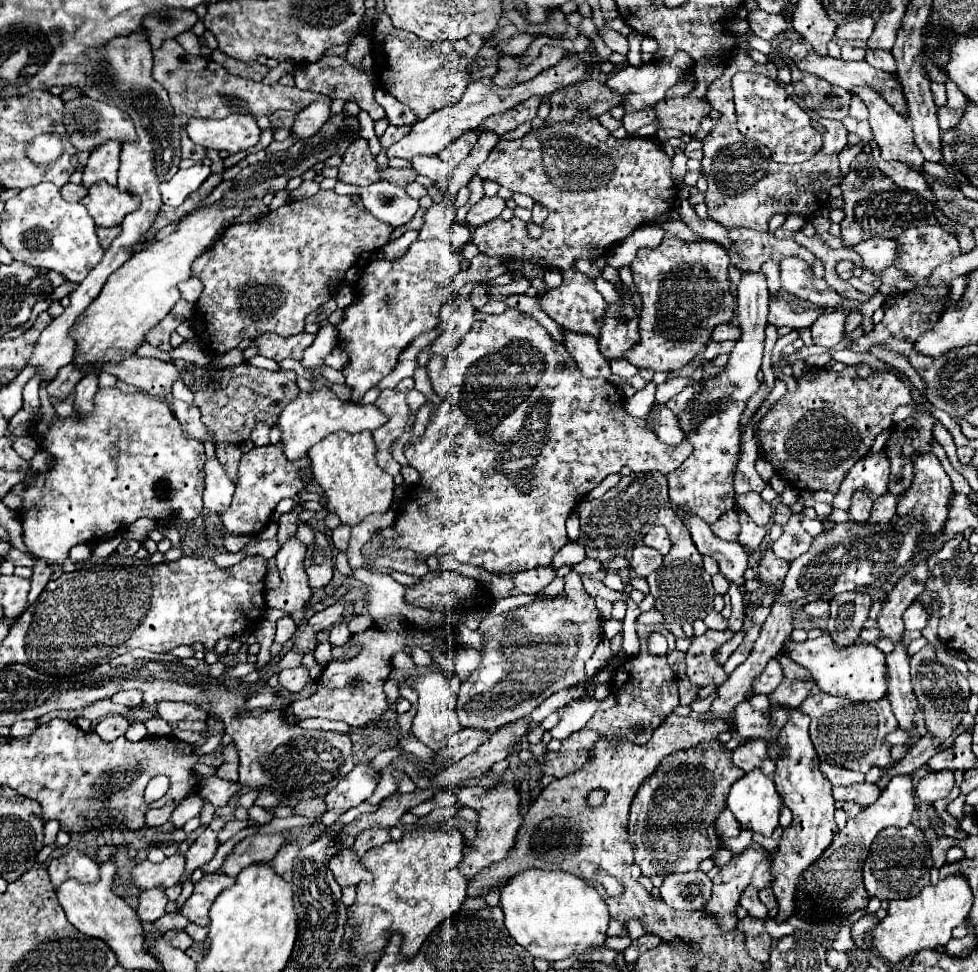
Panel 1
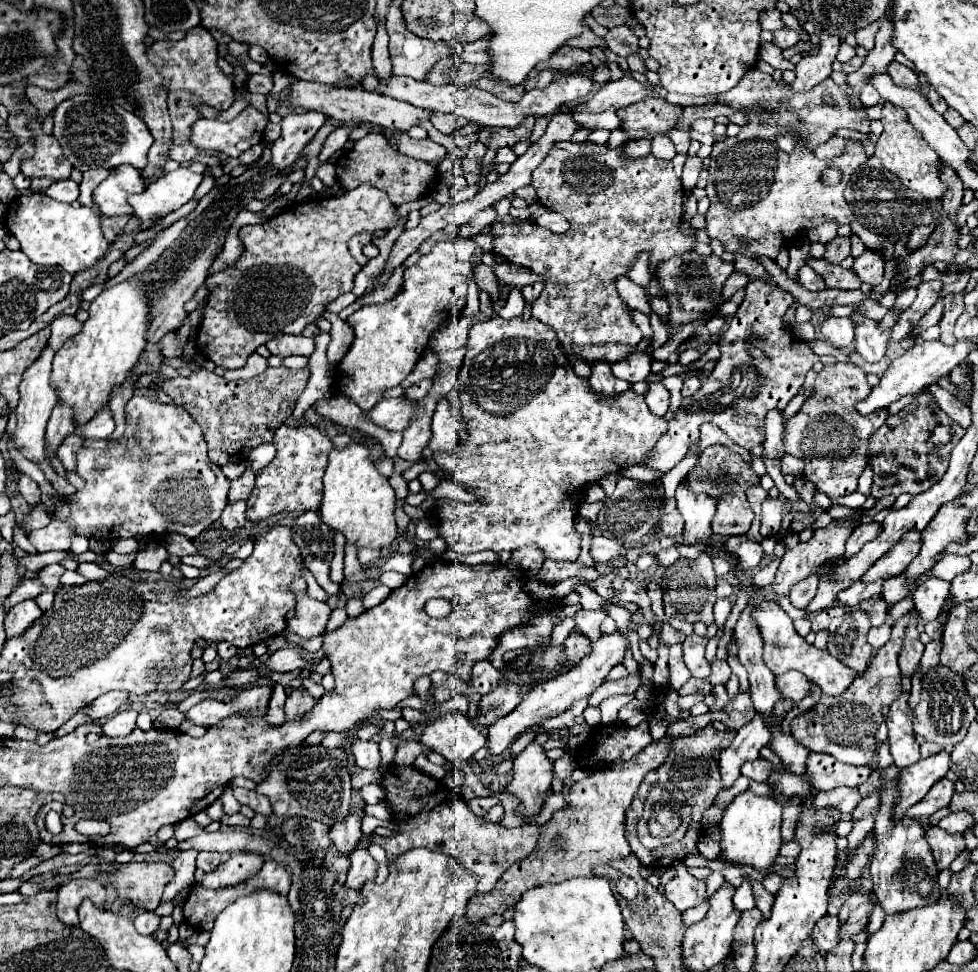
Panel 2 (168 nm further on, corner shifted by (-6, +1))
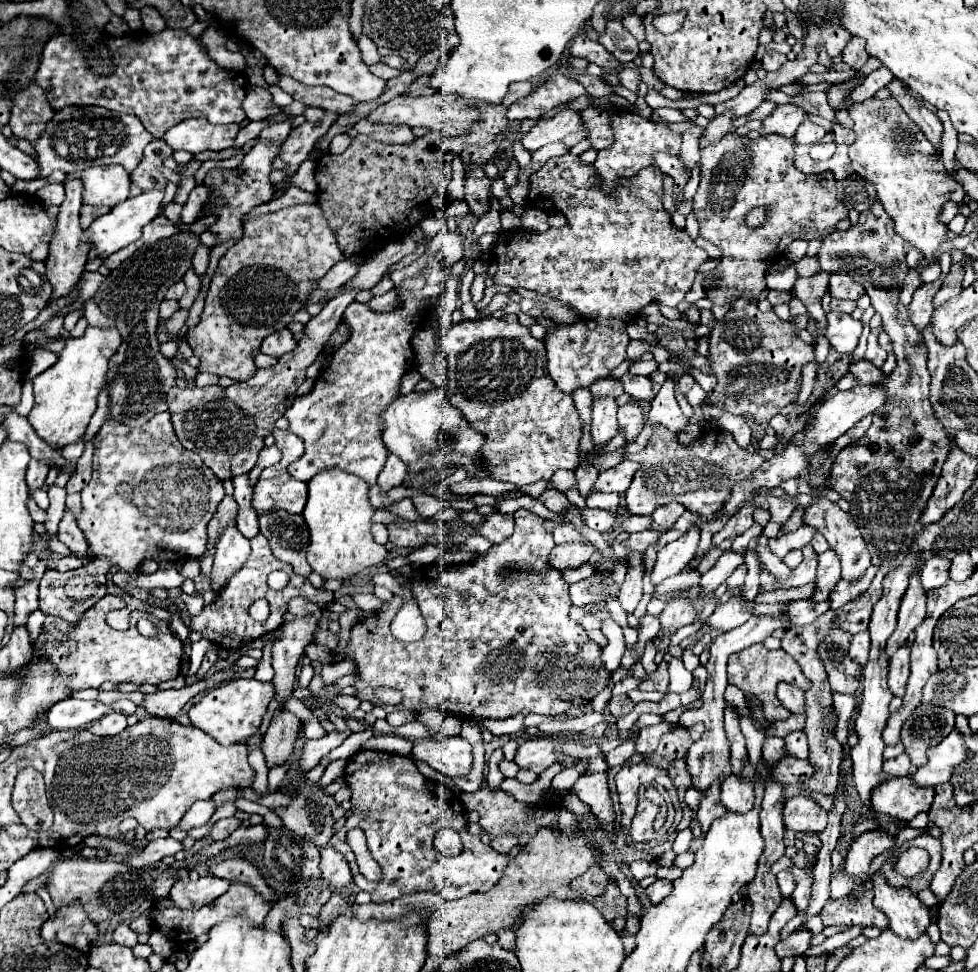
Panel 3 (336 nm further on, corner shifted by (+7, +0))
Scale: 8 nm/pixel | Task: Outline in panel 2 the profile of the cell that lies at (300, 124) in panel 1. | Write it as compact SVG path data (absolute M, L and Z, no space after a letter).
M288 113L282 117L282 135L272 145L272 165L278 169L290 167L300 151L312 141L328 117L324 113Z

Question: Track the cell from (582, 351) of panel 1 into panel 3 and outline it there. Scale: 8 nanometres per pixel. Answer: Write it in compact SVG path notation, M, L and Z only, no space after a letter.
M601 398L593 402L593 444L601 448L619 432L617 402L613 398Z

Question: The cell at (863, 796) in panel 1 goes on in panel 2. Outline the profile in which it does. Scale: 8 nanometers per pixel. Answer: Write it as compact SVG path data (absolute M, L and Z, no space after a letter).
M836 787L828 793L816 793L814 795L814 803L834 805L840 809L840 813L852 813L860 801L862 801L862 795L854 787Z

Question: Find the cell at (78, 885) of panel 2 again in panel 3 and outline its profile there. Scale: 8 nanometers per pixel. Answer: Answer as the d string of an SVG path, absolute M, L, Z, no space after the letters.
M69 904L57 912L55 920L47 920L41 928L43 940L59 942L71 948L81 948L83 954L97 942L97 926L87 918L83 906Z

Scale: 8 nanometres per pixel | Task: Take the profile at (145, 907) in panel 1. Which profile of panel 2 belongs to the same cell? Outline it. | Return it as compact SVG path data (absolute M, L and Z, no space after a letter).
M142 911L136 919L134 919L134 925L138 929L138 933L142 935L152 935L158 925L160 925L160 917L154 913L154 911Z

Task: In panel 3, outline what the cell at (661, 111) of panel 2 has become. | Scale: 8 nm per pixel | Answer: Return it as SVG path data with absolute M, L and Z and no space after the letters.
M585 108L581 110L581 120L587 132L587 140L591 142L593 150L603 150L613 142L611 132L611 116L597 108Z

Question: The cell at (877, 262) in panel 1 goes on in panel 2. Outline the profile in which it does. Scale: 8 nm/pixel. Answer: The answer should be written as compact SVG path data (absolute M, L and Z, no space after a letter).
M866 249L860 257L854 259L852 271L858 273L858 277L860 277L862 283L880 285L880 281L884 277L884 261L882 261L882 255L876 253L876 251L872 251L872 249Z

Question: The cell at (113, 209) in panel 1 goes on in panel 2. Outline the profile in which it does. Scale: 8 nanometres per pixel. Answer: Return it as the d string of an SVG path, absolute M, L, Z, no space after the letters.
M120 165L94 189L94 205L100 209L100 215L132 215L128 197L144 189L146 185L140 177L140 171L128 165Z

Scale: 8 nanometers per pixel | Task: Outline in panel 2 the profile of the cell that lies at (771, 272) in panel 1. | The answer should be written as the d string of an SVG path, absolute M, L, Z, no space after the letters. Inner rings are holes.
M763 279L750 281L745 287L745 294L742 305L720 337L722 355L714 371L702 381L702 387L692 397L682 399L682 405L668 421L668 433L656 443L648 467L662 473L670 471L678 461L686 457L690 445L700 439L702 423L720 427L724 433L730 435L734 443L742 445L744 449L752 449L764 443L764 435L760 433L760 427L764 427L764 415L770 409L784 409L802 387L806 373L818 361L818 355L814 355L812 349L792 349L794 339L790 341L790 331L782 327L782 315L786 307L794 303L792 295L774 290ZM754 337L764 339L762 351L766 353L766 357L770 357L768 361L758 361L748 355L748 341ZM744 369L748 369L746 377L744 373L740 373Z

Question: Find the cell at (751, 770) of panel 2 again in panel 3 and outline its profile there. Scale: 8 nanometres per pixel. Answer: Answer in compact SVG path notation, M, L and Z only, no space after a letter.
M731 774L721 784L721 804L729 812L749 812L755 804L753 784L747 780L739 780L735 774Z

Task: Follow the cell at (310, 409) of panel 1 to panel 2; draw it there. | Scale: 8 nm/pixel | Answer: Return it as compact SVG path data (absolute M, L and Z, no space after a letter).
M382 399L364 415L378 427L388 431L404 431L414 415L416 403L408 403L408 399Z

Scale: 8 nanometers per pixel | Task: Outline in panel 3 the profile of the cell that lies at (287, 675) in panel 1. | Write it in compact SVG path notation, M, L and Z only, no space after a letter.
M289 710L275 716L275 720L269 724L267 734L263 736L263 742L261 742L267 768L281 766L285 764L285 760L289 760L295 748L297 730L299 730L299 718Z

